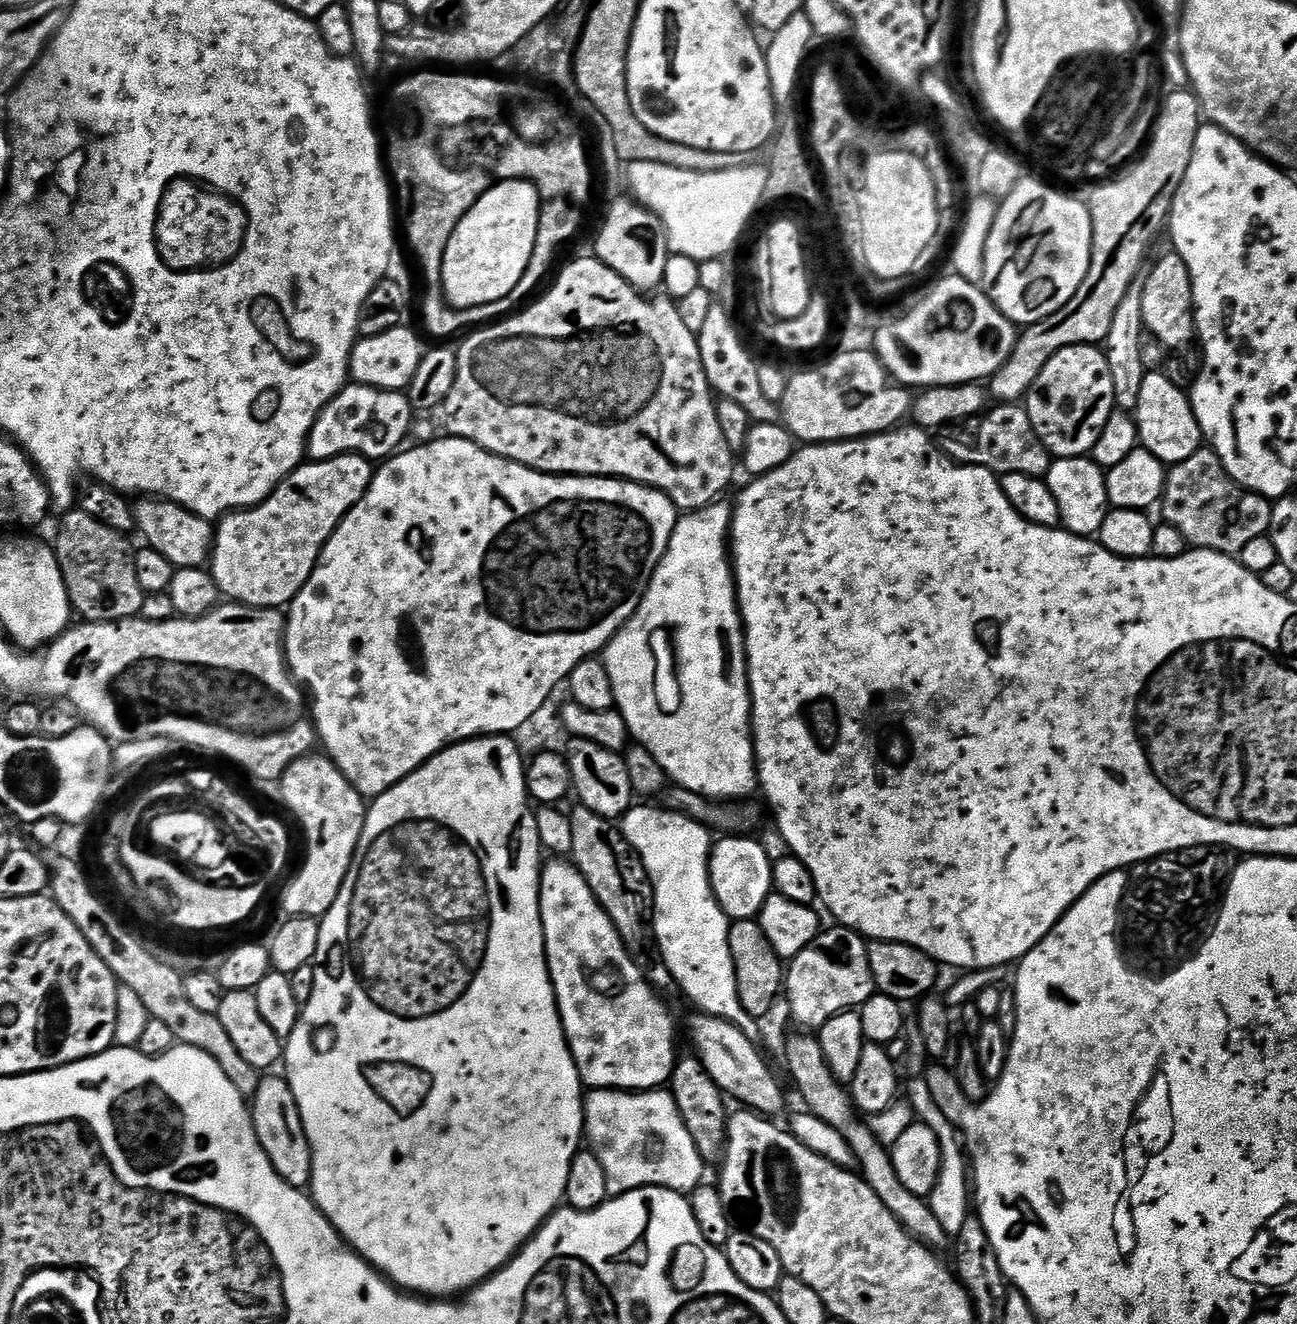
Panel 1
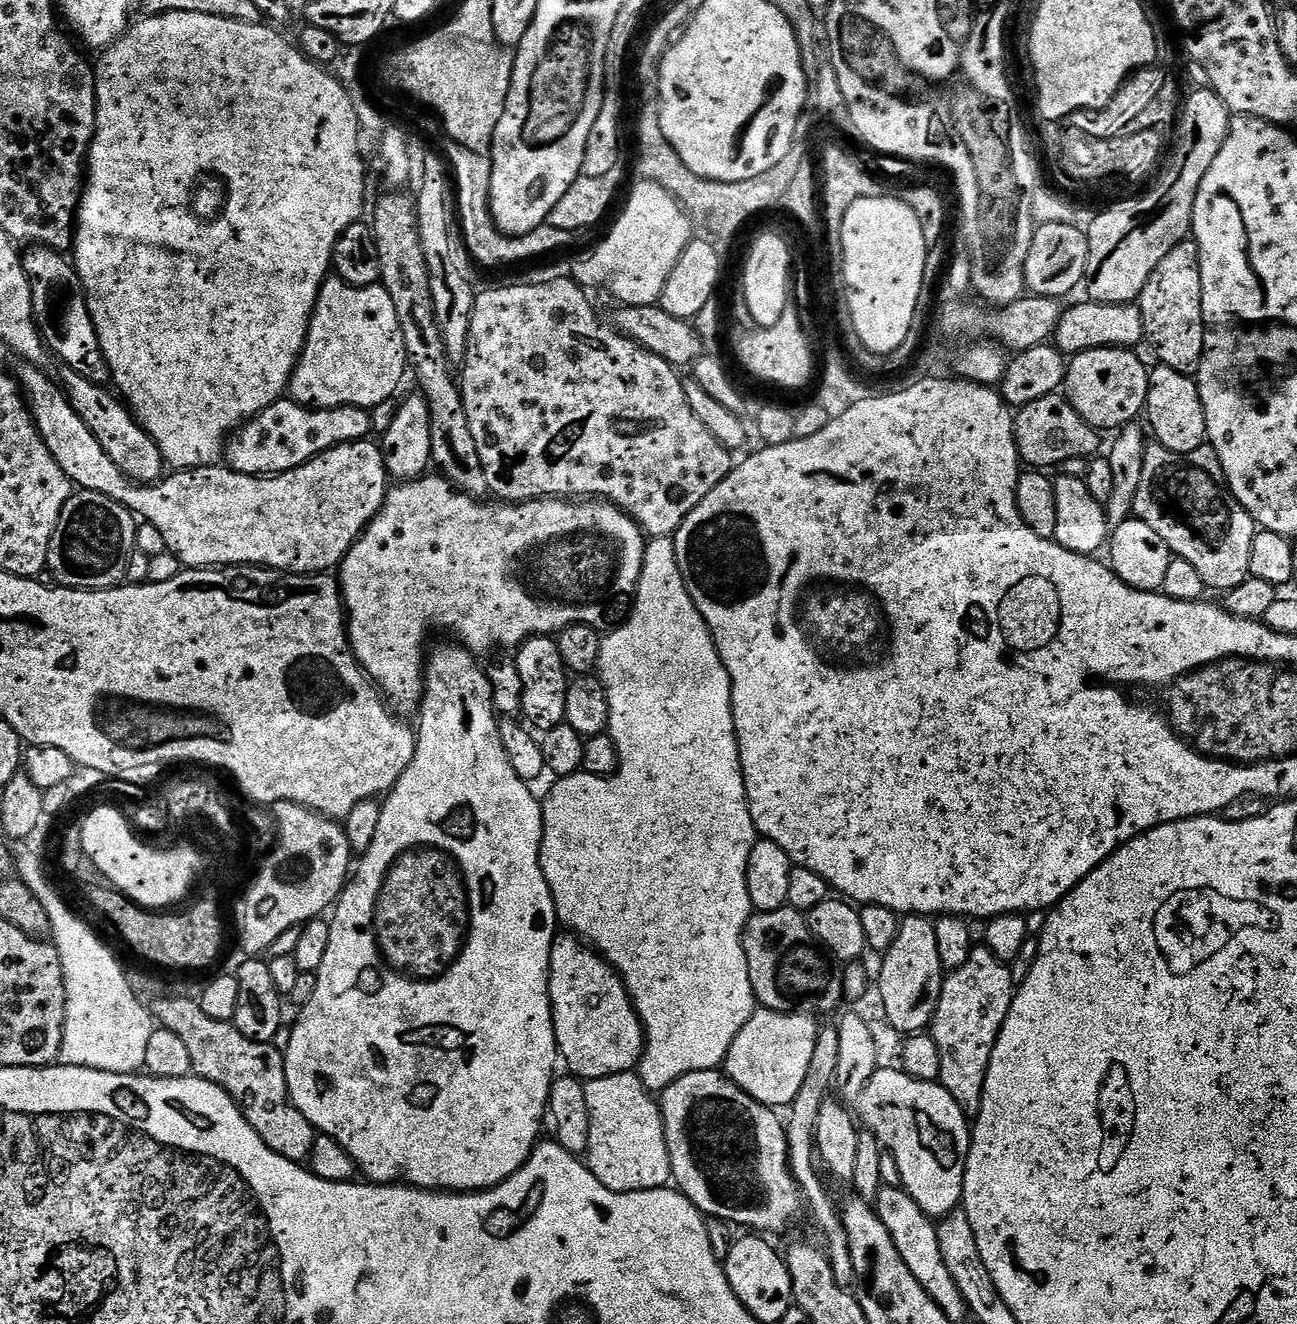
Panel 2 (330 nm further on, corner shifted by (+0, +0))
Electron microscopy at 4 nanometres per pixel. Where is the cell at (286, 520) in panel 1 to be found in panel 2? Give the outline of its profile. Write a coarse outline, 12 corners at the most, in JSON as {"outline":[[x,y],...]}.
{"outline":[[45,369],[18,383],[77,489],[188,568],[335,569],[388,496],[384,449],[278,476],[130,480]]}

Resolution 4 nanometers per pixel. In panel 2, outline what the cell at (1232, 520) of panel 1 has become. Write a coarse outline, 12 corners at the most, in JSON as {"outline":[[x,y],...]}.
{"outline":[[1149,443],[1132,511],[1202,574],[1248,580],[1256,519],[1211,446]]}

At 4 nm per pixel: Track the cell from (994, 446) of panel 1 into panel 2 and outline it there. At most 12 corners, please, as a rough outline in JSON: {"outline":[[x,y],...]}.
{"outline":[[1062,394],[1015,413],[1029,469],[1099,453],[1101,433]]}

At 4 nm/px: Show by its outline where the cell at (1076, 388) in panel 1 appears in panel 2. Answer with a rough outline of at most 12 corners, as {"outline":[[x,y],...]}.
{"outline":[[1135,351],[1068,360],[1062,395],[1098,430],[1141,419],[1150,368]]}

